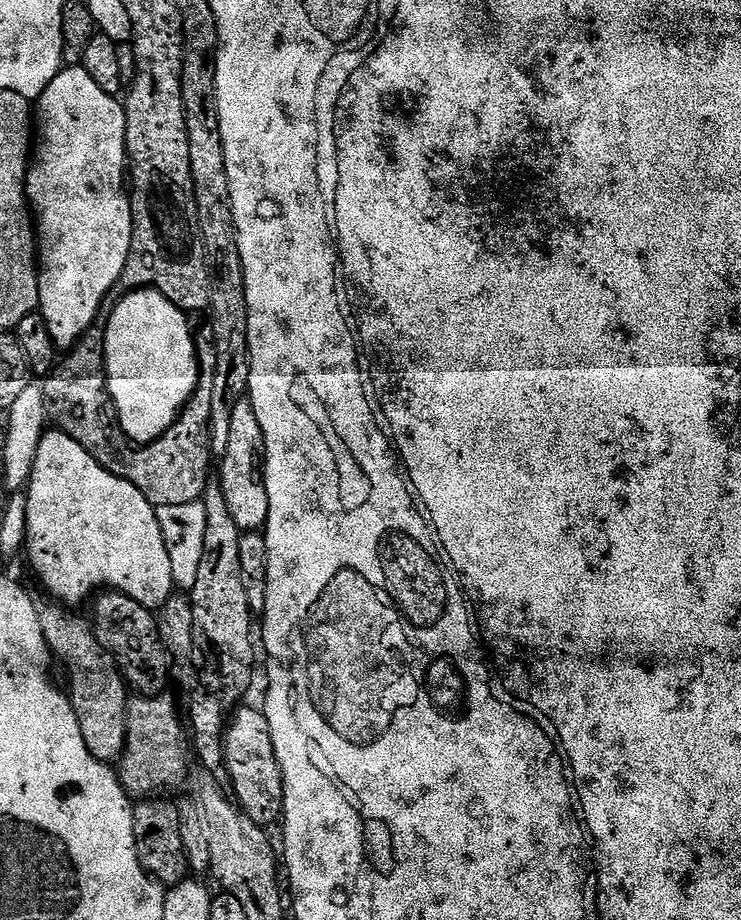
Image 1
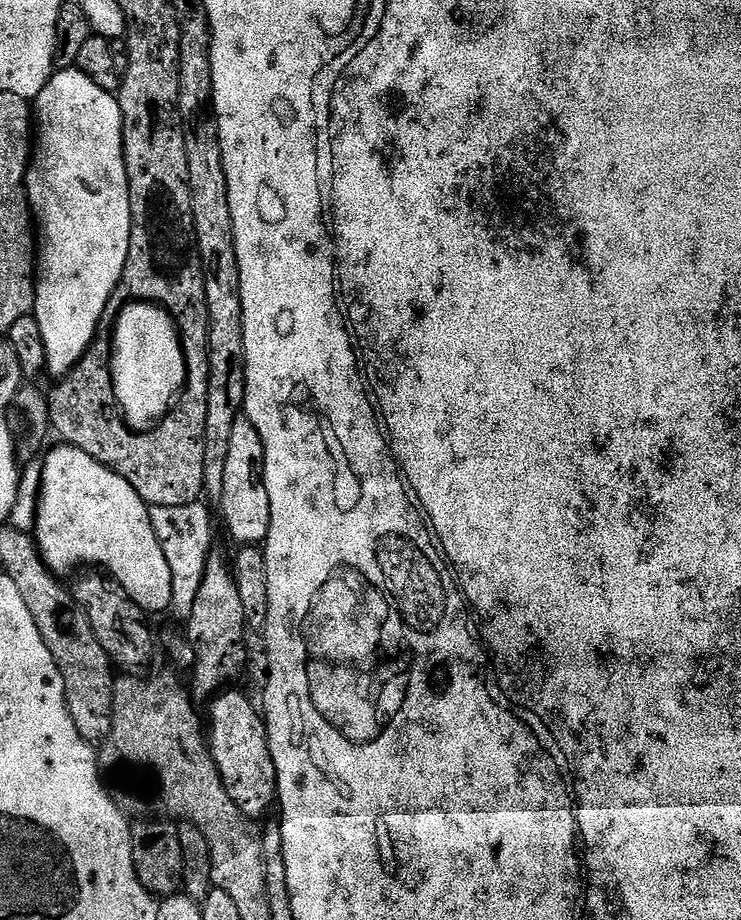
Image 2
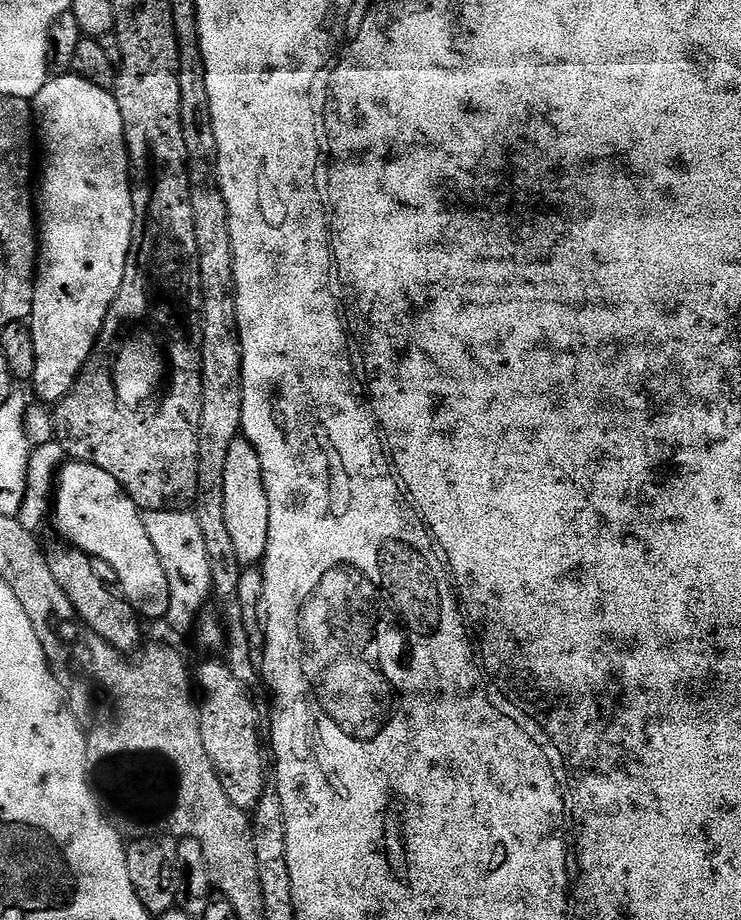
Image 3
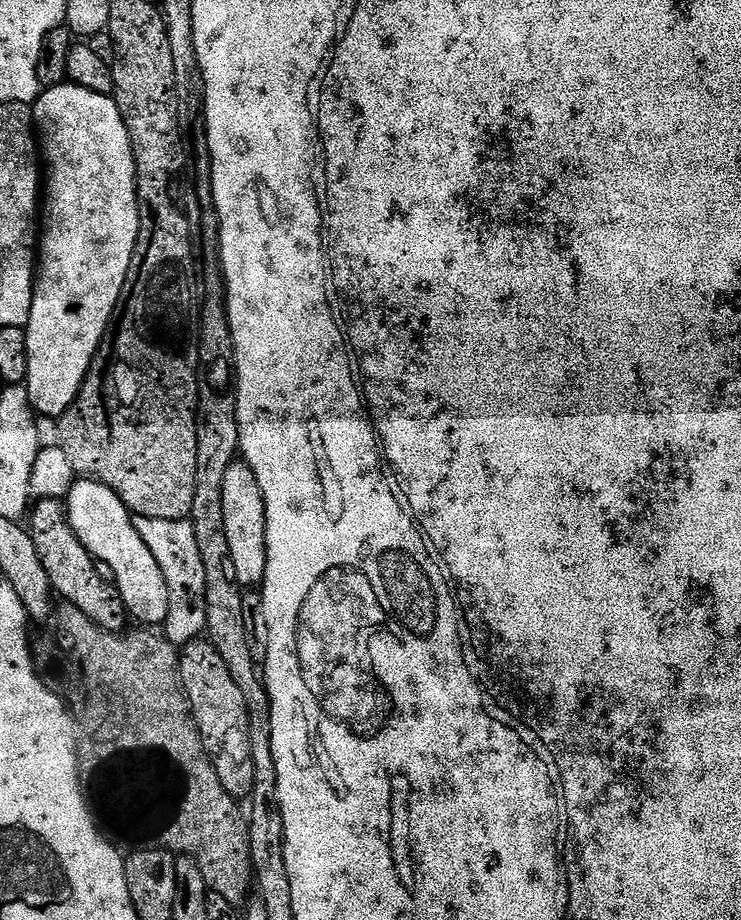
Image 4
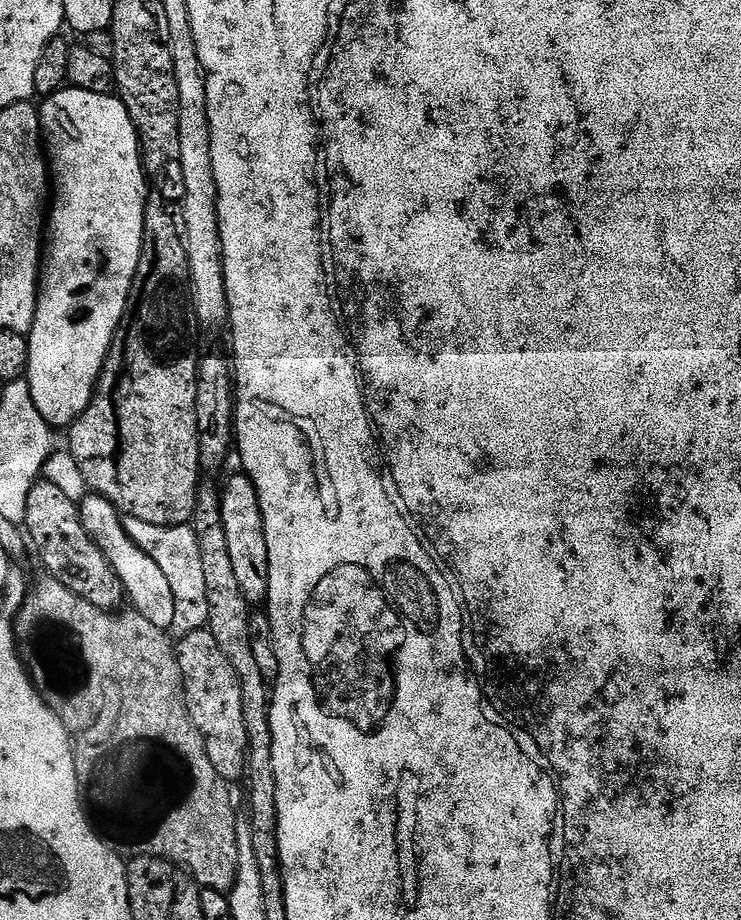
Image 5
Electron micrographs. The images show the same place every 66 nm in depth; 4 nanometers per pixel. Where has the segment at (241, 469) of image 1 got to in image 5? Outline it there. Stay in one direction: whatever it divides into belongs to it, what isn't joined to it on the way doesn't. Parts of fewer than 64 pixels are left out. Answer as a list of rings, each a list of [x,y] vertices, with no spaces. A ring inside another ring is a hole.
[[[243,474],[230,477],[225,484],[222,484],[220,505],[222,526],[226,526],[226,539],[228,539],[230,559],[234,565],[234,574],[238,577],[238,587],[242,589],[242,594],[246,594],[249,605],[263,605],[268,599],[270,566],[266,550],[264,519],[252,479]]]

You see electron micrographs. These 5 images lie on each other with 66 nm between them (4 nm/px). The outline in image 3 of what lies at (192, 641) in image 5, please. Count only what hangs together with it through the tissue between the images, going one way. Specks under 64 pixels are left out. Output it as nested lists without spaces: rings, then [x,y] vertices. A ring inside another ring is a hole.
[[[212,658],[209,664],[195,669],[194,680],[204,691],[204,701],[199,701],[200,733],[202,746],[210,754],[210,762],[222,782],[222,790],[238,806],[238,810],[251,813],[262,798],[264,781],[264,756],[260,753],[260,720],[256,717],[256,708],[248,697],[245,681],[239,680],[231,667],[223,659]]]

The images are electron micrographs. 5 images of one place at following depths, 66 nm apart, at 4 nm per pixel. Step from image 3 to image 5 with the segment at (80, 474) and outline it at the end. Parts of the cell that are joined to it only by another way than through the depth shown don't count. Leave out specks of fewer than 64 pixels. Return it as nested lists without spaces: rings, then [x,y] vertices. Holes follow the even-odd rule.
[[[97,494],[85,495],[79,501],[80,521],[86,526],[93,540],[106,554],[110,566],[118,574],[124,587],[125,597],[132,600],[131,607],[146,618],[146,622],[154,622],[154,626],[168,630],[174,617],[174,595],[170,590],[169,579],[162,574],[158,563],[137,546],[123,528],[122,513],[106,497]]]

